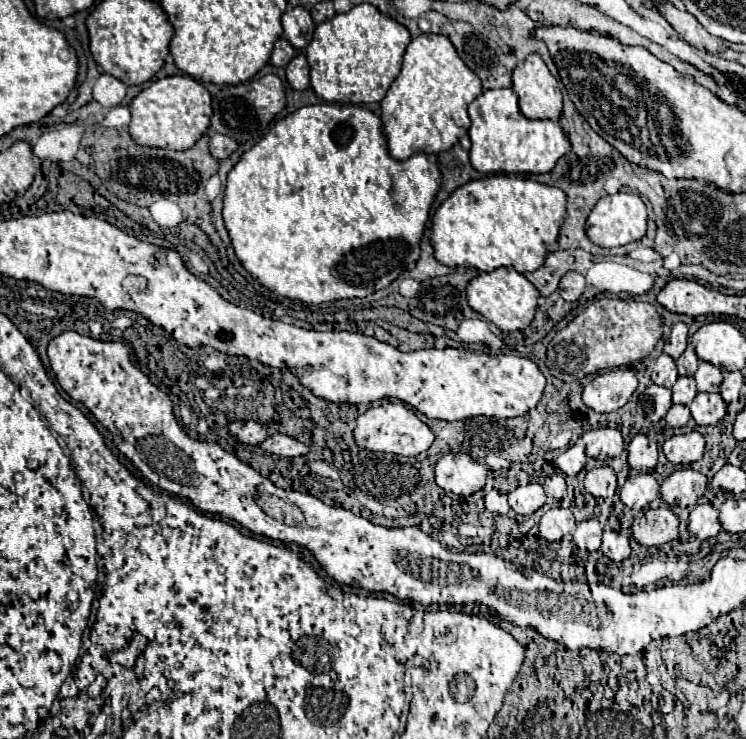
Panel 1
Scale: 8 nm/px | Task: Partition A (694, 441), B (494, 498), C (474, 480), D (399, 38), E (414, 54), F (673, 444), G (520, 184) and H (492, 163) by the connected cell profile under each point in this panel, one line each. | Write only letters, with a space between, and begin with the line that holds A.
A F
B
C
D
E
G
H

